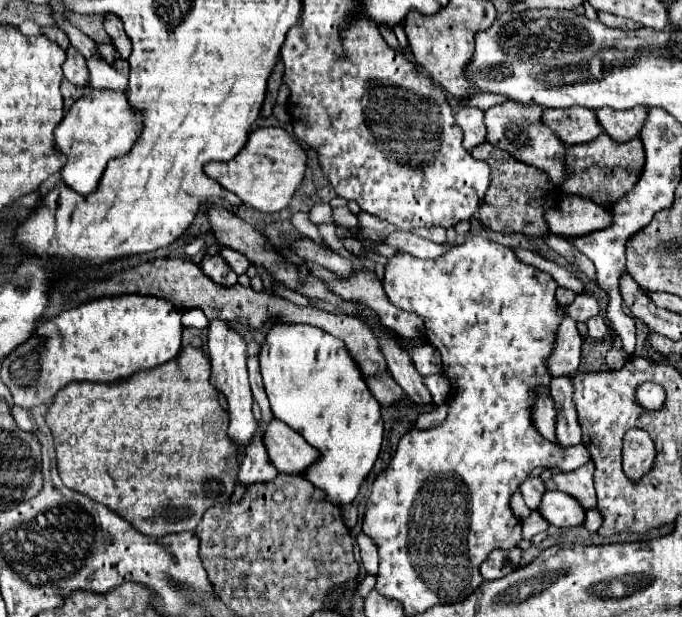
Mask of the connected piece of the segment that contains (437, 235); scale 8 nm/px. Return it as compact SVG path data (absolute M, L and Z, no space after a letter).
M431 227L431 229L419 229L419 231L413 231L415 235L423 237L423 239L429 239L429 241L435 241L435 243L445 243L445 229L443 227Z

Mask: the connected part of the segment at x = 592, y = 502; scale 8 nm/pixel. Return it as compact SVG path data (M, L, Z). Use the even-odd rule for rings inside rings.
M589 461L571 473L555 473L549 481L545 481L545 485L551 491L563 491L573 495L585 509L591 509L597 505L593 487L593 467L595 465Z

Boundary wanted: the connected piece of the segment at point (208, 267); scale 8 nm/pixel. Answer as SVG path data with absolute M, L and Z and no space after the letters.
M205 255L201 261L201 269L205 271L207 277L211 277L215 283L223 285L223 287L231 287L237 283L237 275L233 273L233 269L223 261L221 255Z

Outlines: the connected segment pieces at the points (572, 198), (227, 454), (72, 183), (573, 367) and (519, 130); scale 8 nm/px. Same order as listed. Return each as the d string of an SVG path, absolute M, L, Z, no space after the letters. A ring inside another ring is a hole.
M563 195L559 207L547 211L545 219L551 233L571 239L601 231L613 223L611 211L591 203L591 199L579 199L579 195Z
M187 345L171 363L139 371L123 383L67 385L55 395L45 417L53 433L61 481L103 503L143 535L163 537L193 531L209 507L229 501L239 473L239 449L227 437L229 415L217 401L209 373L211 365L203 351Z
M93 89L71 105L69 113L55 131L55 149L67 157L67 163L61 169L61 179L77 193L89 195L97 189L107 161L125 155L133 147L141 133L141 125L139 115L135 115L129 107L127 93Z
M571 317L563 319L559 325L557 337L555 337L555 347L551 355L547 357L547 371L553 377L559 375L575 375L581 359L581 335L575 327L575 321Z
M507 101L503 105L495 105L495 107L487 109L485 111L487 141L491 141L491 145L497 145L499 149L507 151L521 163L527 163L527 165L533 165L533 167L545 171L547 177L551 179L551 183L561 189L563 175L567 175L563 171L565 143L547 125L543 125L541 113L543 113L543 107L539 107L539 105L519 107L519 103L515 103L515 101Z

